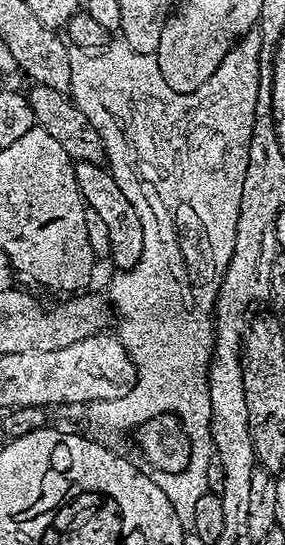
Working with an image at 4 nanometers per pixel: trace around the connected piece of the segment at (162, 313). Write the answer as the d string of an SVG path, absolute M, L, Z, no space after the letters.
M260 27L253 28L246 36L241 37L232 50L219 62L219 70L199 86L194 92L176 92L163 82L163 74L159 70L156 55L135 54L123 42L110 43L104 50L94 51L92 54L81 54L73 61L73 82L71 85L71 99L74 104L87 114L87 122L99 130L99 138L103 138L107 167L112 172L115 182L119 182L119 190L127 194L127 202L135 206L135 214L139 214L139 222L143 222L143 254L139 254L139 262L133 268L114 271L113 281L109 284L107 299L115 309L119 319L115 324L115 335L125 347L127 355L135 369L135 379L125 395L117 400L96 400L94 404L84 409L85 416L93 428L130 428L136 430L149 420L165 418L172 414L179 421L184 435L187 437L187 463L179 472L152 473L152 478L167 494L167 502L171 502L175 510L175 518L179 518L182 528L192 529L195 522L195 506L199 498L209 491L207 486L207 466L215 459L213 439L211 438L211 394L209 393L209 362L213 359L213 338L215 335L215 316L219 286L223 282L223 274L231 262L231 254L235 250L235 226L239 222L239 202L243 198L243 178L247 178L247 154L251 150L251 126L255 126L255 98L259 98L259 50L263 50L263 38Z

